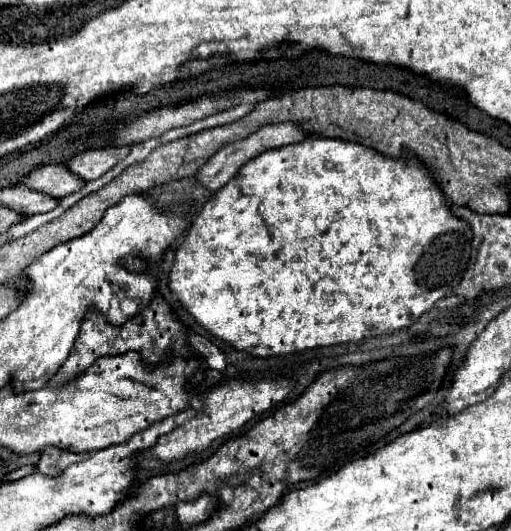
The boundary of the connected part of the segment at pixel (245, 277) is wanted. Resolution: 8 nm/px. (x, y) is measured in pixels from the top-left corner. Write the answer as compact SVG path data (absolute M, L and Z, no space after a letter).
M311 136L297 144L267 150L257 158L249 160L229 184L225 184L213 198L205 202L195 222L191 224L187 236L183 238L183 244L175 252L175 262L169 274L169 290L175 294L179 304L197 320L197 324L215 338L253 356L281 356L319 346L359 342L369 336L393 334L395 330L411 326L425 312L429 312L437 300L441 300L445 294L457 288L467 268L469 254L471 254L469 224L457 220L449 212L445 196L441 194L439 186L433 182L429 170L423 168L421 162L413 158L393 160L357 142Z

